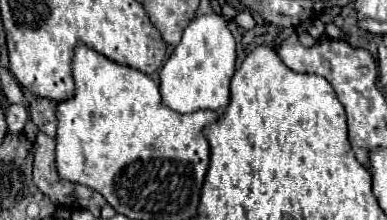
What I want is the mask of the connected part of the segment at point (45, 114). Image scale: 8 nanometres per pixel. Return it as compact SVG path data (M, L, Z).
M37 97L31 101L29 111L33 115L33 123L39 127L39 131L45 131L47 135L55 137L57 121L55 121L55 103L51 99Z

